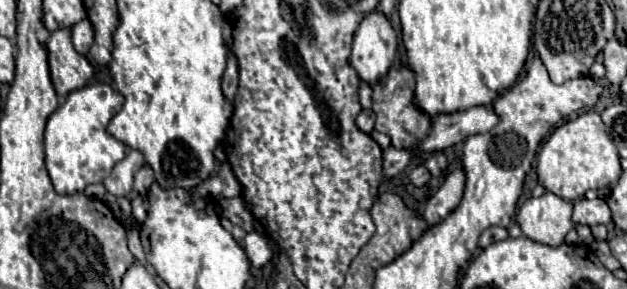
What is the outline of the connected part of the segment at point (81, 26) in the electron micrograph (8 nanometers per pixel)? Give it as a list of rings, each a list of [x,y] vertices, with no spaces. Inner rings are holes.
[[[83,20],[79,24],[73,26],[71,30],[73,34],[73,46],[79,54],[87,54],[89,52],[89,46],[93,44],[93,28],[91,28],[91,22],[89,20]]]

